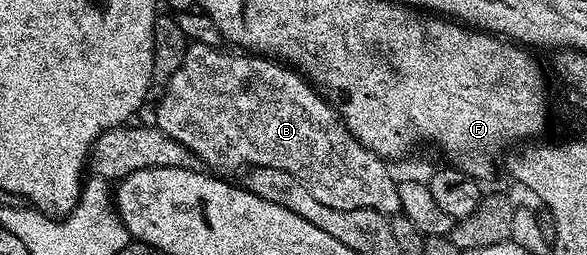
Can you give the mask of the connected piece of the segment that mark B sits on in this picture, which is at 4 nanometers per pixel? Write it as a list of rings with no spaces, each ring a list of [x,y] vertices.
[[[189,43],[186,50],[186,58],[182,58],[182,66],[178,66],[178,70],[174,74],[174,78],[170,78],[170,82],[163,89],[164,97],[160,100],[160,105],[156,108],[155,127],[165,132],[170,138],[174,138],[178,142],[182,142],[182,146],[189,148],[196,156],[197,161],[204,163],[209,169],[220,170],[216,168],[240,168],[245,166],[270,166],[278,170],[286,170],[290,174],[294,174],[294,178],[298,178],[310,190],[310,194],[314,194],[314,198],[318,198],[318,202],[322,202],[325,206],[334,206],[334,210],[374,210],[381,212],[389,218],[400,212],[400,203],[398,202],[398,190],[396,189],[397,177],[392,177],[392,172],[387,163],[381,157],[375,156],[370,150],[366,150],[356,141],[350,133],[348,127],[340,121],[340,117],[336,115],[332,105],[323,99],[313,85],[307,83],[299,72],[271,59],[255,54],[236,54],[240,56],[231,56],[230,53],[224,52],[220,48],[211,48],[209,44]]]

